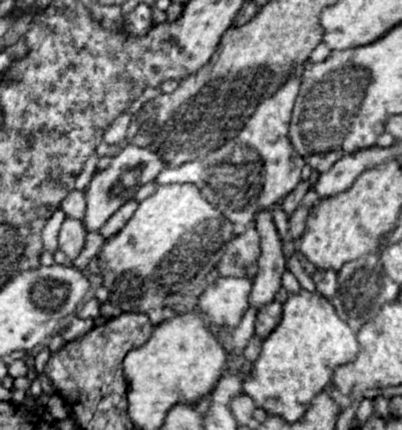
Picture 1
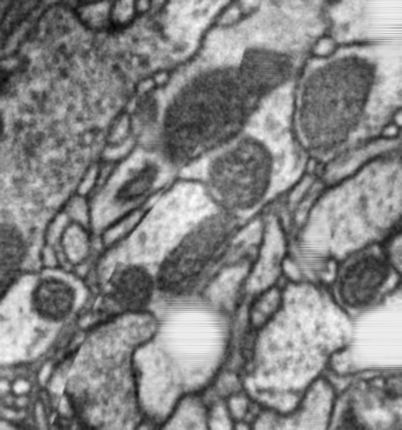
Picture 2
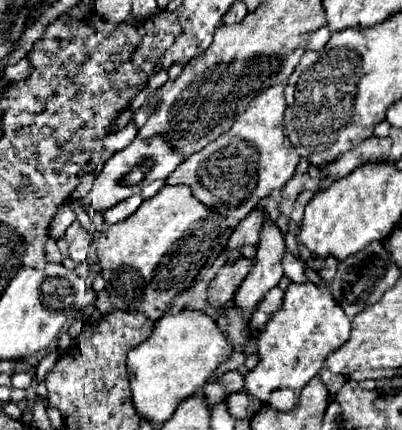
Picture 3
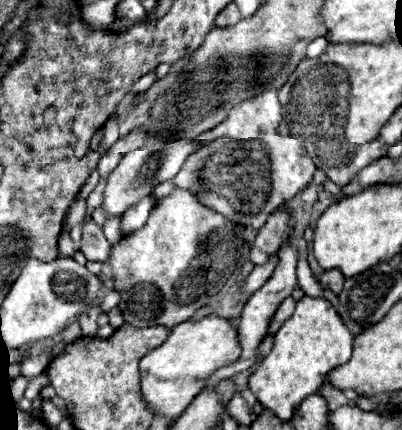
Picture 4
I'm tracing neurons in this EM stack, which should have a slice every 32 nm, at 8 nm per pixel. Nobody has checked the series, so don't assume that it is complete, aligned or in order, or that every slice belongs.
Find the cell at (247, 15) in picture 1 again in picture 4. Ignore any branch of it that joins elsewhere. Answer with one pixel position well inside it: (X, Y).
(230, 17)

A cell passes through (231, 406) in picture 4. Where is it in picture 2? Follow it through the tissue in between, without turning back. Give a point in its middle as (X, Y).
(239, 404)

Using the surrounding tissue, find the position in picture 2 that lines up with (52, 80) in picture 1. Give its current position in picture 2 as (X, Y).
(45, 89)

